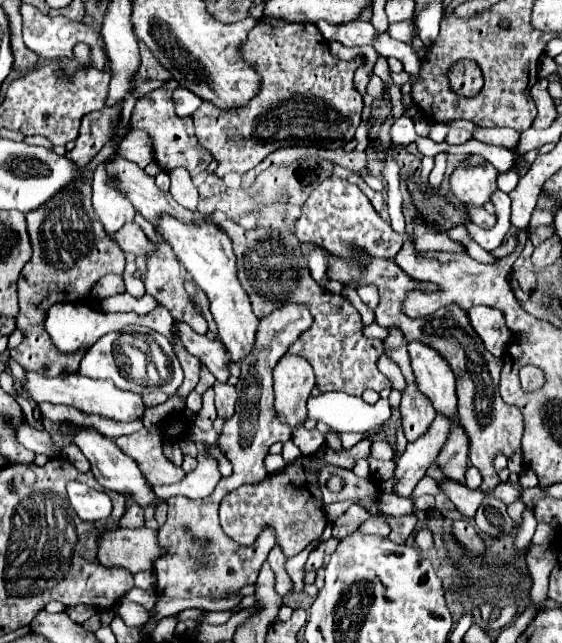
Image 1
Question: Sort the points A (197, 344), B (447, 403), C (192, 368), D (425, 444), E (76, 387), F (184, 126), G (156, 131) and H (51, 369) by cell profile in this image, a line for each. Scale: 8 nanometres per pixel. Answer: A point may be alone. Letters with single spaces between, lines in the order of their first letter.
A
B
C
D
E
F G
H

